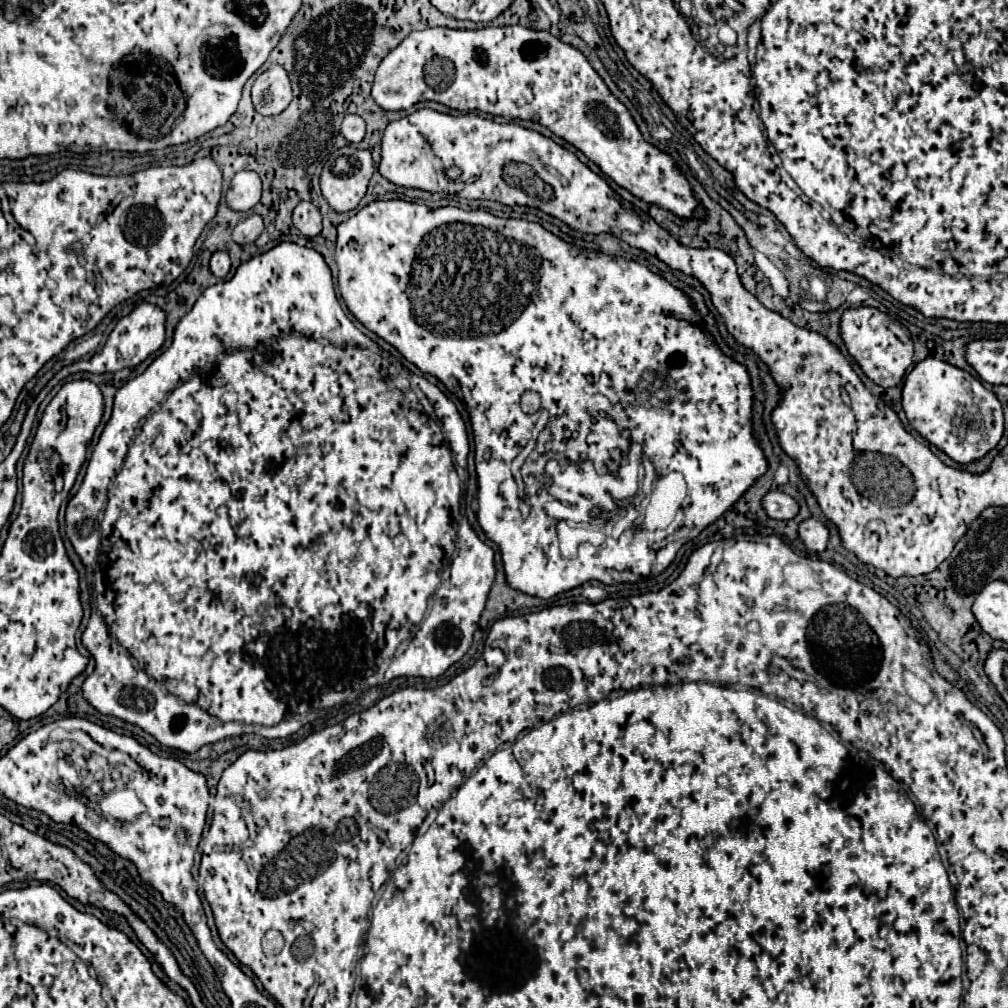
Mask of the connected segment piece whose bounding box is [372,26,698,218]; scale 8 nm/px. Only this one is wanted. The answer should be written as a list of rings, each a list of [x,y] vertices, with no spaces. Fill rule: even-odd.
[[[498,26],[480,30],[426,28],[420,32],[412,32],[380,62],[372,86],[372,98],[382,110],[394,112],[408,110],[424,100],[434,100],[460,112],[480,110],[492,116],[504,116],[512,120],[532,118],[548,128],[552,134],[578,148],[618,186],[626,188],[644,202],[666,208],[680,218],[690,218],[698,206],[698,200],[688,180],[676,168],[676,162],[670,158],[670,154],[660,152],[656,146],[648,144],[642,138],[626,106],[608,90],[604,80],[588,64],[586,56],[578,48],[564,44],[550,32],[536,32],[524,26]]]

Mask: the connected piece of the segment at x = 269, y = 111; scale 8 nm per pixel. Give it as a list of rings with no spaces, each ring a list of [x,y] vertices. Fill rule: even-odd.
[[[272,66],[262,72],[252,84],[252,104],[262,116],[276,116],[292,100],[292,88],[288,74],[282,66]]]

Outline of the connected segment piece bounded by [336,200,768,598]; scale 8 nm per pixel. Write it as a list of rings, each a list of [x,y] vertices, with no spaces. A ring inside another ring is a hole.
[[[378,200],[372,202],[368,206],[364,206],[362,210],[358,210],[354,216],[350,216],[348,220],[344,220],[337,227],[336,238],[336,264],[338,266],[338,290],[342,294],[342,300],[346,302],[346,308],[374,334],[378,334],[380,338],[384,338],[386,342],[390,342],[408,362],[412,362],[414,366],[418,366],[422,372],[436,376],[438,380],[456,380],[458,386],[452,386],[452,394],[456,394],[464,404],[466,410],[470,414],[470,422],[472,422],[472,430],[474,430],[474,444],[476,444],[476,472],[478,472],[478,522],[482,526],[482,530],[486,532],[486,536],[496,542],[500,546],[502,552],[502,562],[504,562],[504,570],[506,570],[506,580],[512,588],[530,594],[530,596],[538,596],[538,598],[552,598],[560,592],[572,590],[588,580],[598,580],[602,584],[618,584],[618,582],[636,582],[638,578],[646,578],[646,576],[656,576],[660,574],[664,568],[668,568],[668,564],[674,560],[678,548],[686,542],[696,538],[708,524],[716,522],[726,510],[730,510],[734,506],[734,502],[754,484],[754,480],[758,476],[762,476],[768,470],[766,458],[760,450],[760,446],[756,444],[756,438],[752,434],[752,386],[750,386],[750,376],[746,372],[744,366],[740,366],[738,362],[730,360],[728,356],[724,356],[720,352],[720,348],[716,346],[714,338],[706,332],[700,330],[698,322],[698,314],[694,312],[690,300],[682,294],[682,292],[674,292],[676,288],[672,284],[668,284],[662,276],[652,274],[646,266],[638,264],[638,262],[624,262],[624,260],[614,260],[612,256],[606,256],[602,252],[586,252],[580,250],[576,246],[566,244],[564,240],[560,240],[558,236],[550,234],[548,230],[544,230],[540,224],[536,222],[526,222],[526,220],[512,220],[512,218],[496,218],[490,212],[464,212],[460,208],[454,206],[446,206],[446,208],[428,208],[424,204],[412,204],[406,200]],[[600,374],[608,374],[610,380],[616,382],[616,392],[618,392],[618,410],[608,410],[608,440],[572,440],[572,460],[594,460],[594,468],[598,474],[604,472],[604,460],[610,456],[610,450],[616,448],[624,448],[626,440],[620,438],[620,428],[630,428],[632,430],[632,440],[636,440],[638,444],[646,446],[646,452],[652,460],[652,464],[656,468],[660,468],[660,472],[670,472],[670,470],[680,470],[686,478],[688,484],[688,494],[684,504],[680,506],[674,522],[670,524],[670,530],[662,530],[662,532],[648,532],[642,530],[640,534],[632,534],[626,532],[620,536],[620,540],[606,540],[600,546],[588,546],[580,548],[576,558],[552,558],[548,554],[544,554],[542,550],[538,550],[536,546],[526,542],[526,528],[524,528],[524,520],[520,516],[520,500],[518,500],[518,488],[516,482],[510,474],[510,462],[514,460],[514,456],[526,446],[526,442],[532,436],[532,428],[536,424],[540,416],[540,412],[548,406],[548,404],[558,404],[558,400],[562,398],[572,398],[572,408],[576,408],[578,393],[576,390],[582,390],[586,384],[592,384],[594,380],[600,378]],[[524,392],[538,392],[540,394],[541,406],[536,414],[524,414],[520,408],[520,396]]]

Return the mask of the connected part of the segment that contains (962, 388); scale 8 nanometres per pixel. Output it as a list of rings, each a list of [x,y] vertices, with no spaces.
[[[926,358],[920,364],[914,366],[914,370],[905,377],[902,388],[902,408],[912,424],[912,428],[926,438],[932,446],[938,450],[944,450],[954,462],[958,464],[968,464],[972,460],[982,458],[990,448],[994,448],[1002,434],[1004,434],[1004,416],[1002,416],[1002,404],[994,396],[994,392],[986,390],[978,378],[972,374],[946,364],[936,358]]]

